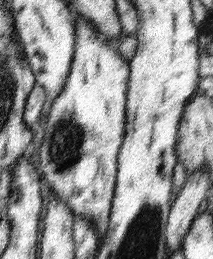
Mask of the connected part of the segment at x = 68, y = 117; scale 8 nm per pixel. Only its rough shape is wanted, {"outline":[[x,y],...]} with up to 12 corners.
{"outline":[[78,16],[39,171],[102,243],[129,64]]}

